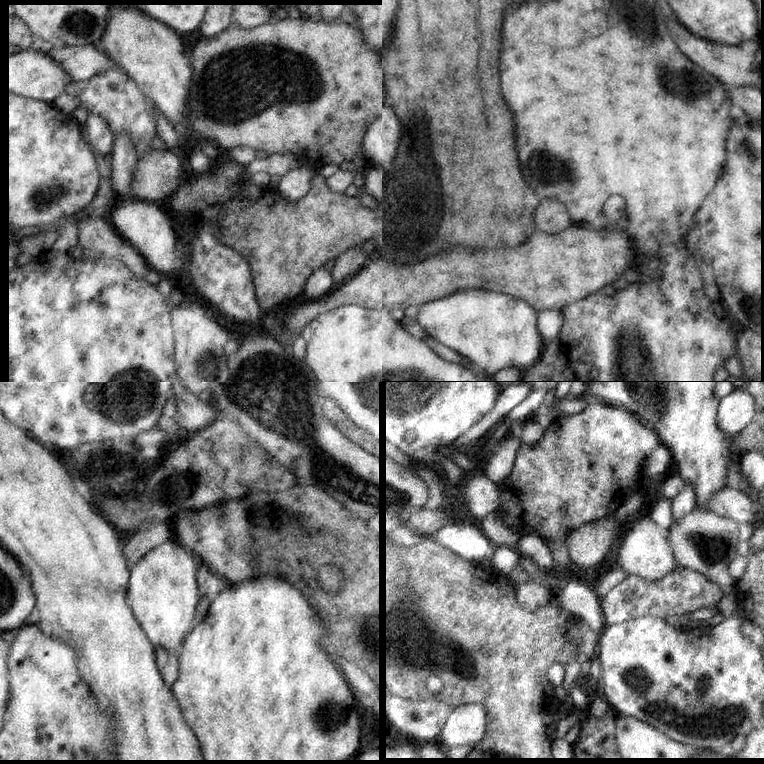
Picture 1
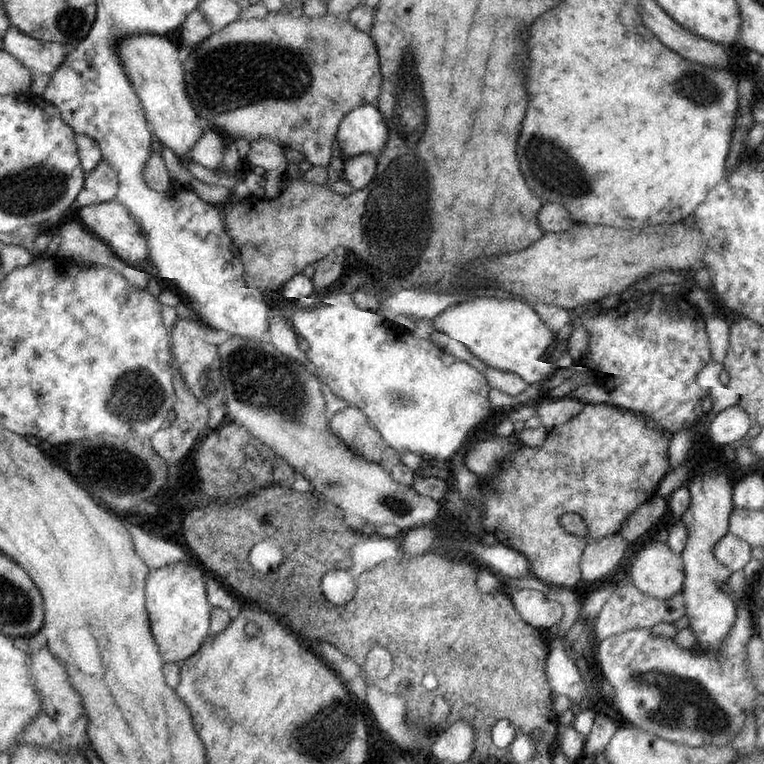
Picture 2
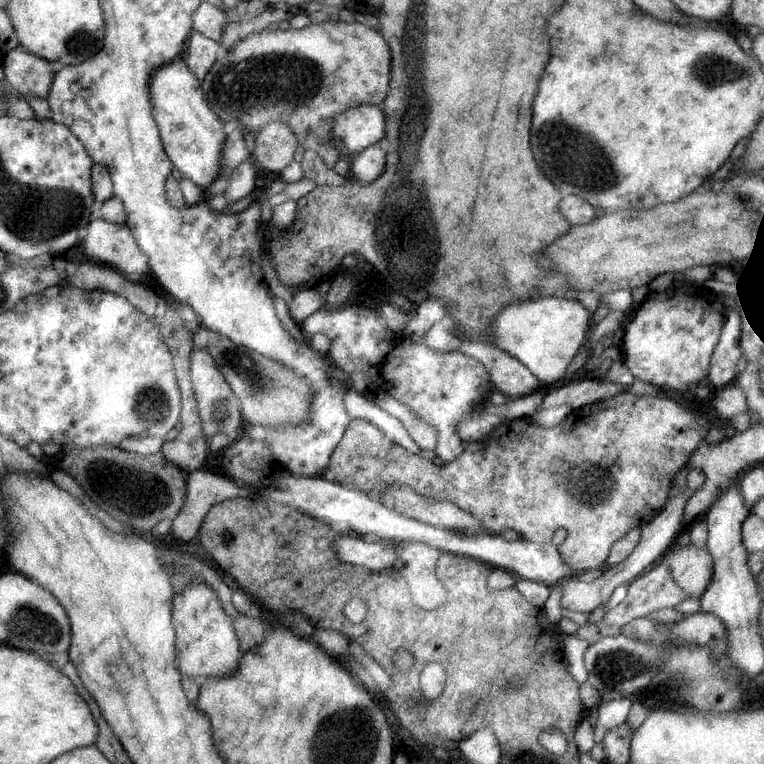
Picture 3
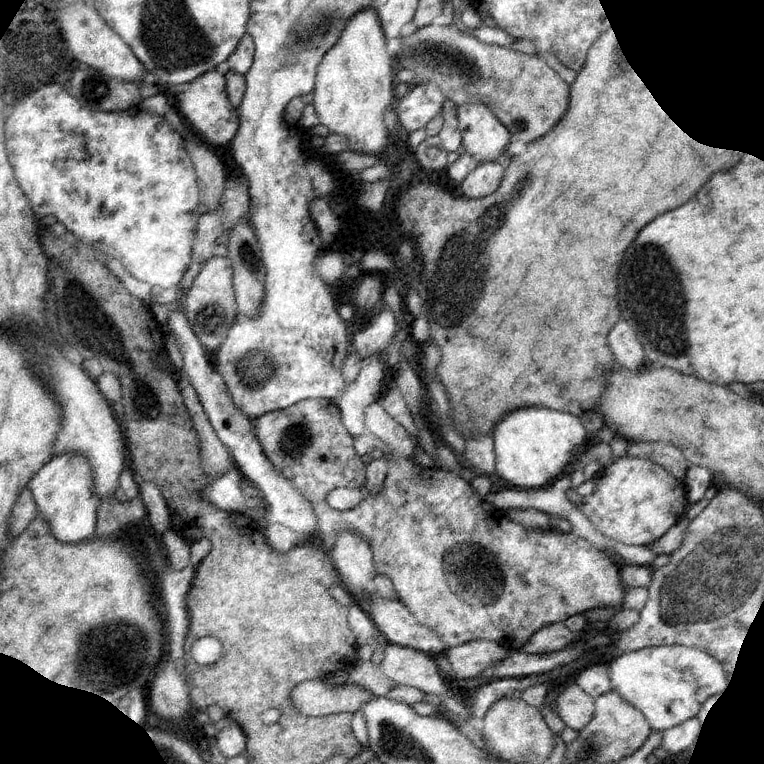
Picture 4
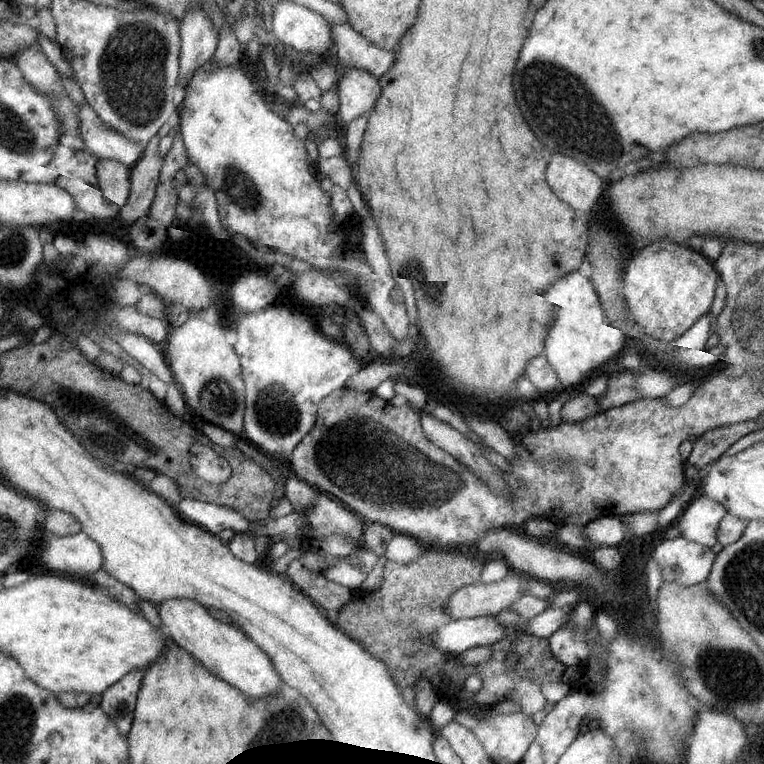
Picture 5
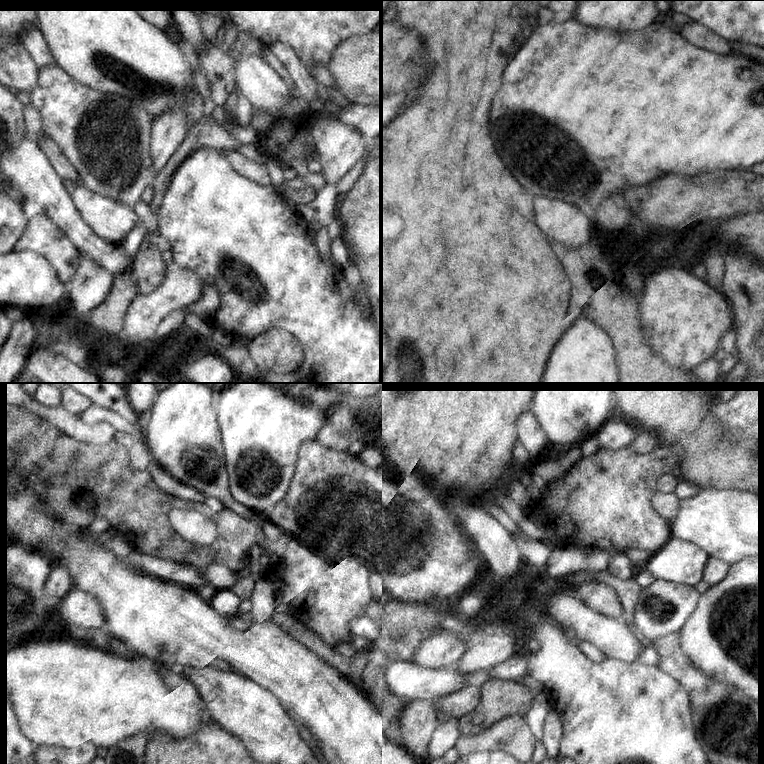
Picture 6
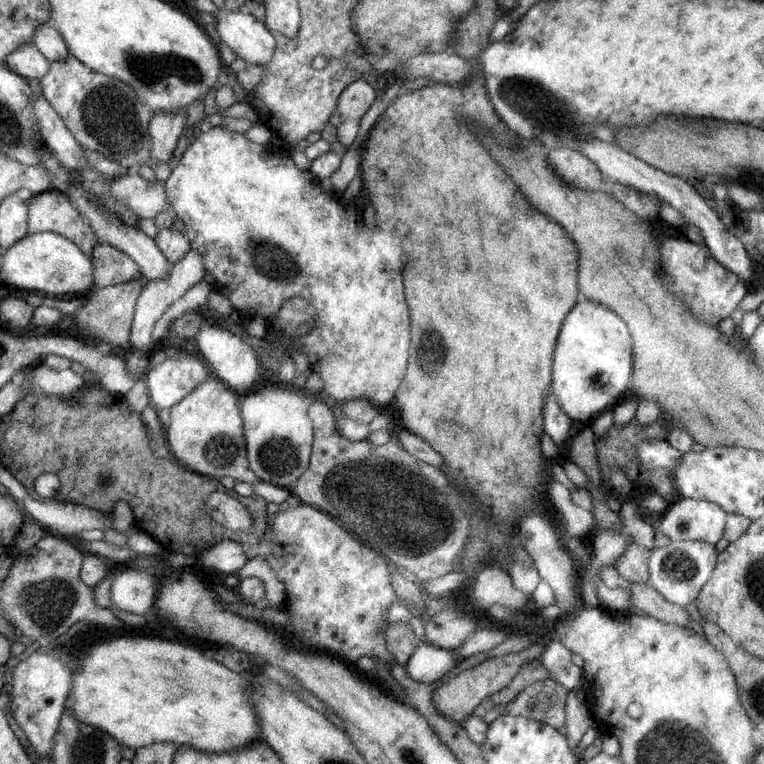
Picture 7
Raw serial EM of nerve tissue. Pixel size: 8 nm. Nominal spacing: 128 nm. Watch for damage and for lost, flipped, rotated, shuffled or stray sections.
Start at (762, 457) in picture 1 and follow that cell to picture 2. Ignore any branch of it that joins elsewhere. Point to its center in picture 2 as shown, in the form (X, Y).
(752, 494)

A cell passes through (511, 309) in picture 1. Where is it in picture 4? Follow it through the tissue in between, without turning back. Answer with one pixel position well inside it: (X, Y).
(534, 448)

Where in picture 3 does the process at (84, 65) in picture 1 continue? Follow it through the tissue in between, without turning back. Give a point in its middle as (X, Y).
(28, 75)

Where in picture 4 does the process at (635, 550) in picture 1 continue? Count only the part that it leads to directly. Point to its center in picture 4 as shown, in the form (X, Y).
(515, 732)

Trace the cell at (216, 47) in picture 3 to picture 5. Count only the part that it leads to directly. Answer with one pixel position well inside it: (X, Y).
(200, 36)

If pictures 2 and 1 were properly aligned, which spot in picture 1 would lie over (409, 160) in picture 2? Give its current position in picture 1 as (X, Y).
(414, 160)

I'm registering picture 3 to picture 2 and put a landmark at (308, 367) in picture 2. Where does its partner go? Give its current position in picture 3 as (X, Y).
(318, 368)

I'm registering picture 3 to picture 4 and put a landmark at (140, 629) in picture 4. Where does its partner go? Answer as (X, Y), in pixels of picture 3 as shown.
(342, 721)

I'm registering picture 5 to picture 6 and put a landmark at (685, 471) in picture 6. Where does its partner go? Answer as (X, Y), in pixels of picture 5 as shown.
(699, 433)

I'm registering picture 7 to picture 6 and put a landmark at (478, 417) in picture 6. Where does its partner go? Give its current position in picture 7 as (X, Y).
(496, 386)

